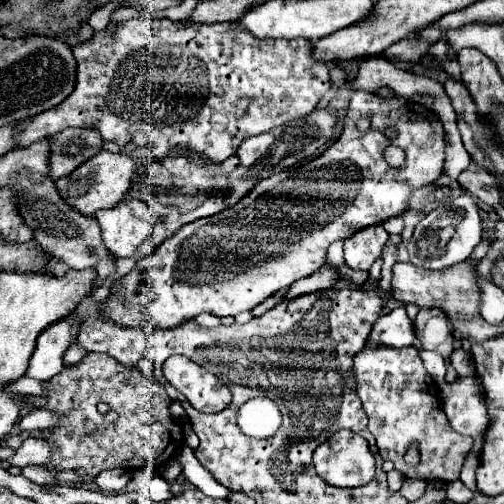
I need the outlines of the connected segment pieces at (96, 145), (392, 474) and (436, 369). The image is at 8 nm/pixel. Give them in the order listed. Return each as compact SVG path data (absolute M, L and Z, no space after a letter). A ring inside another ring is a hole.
M65 129L49 137L49 177L59 179L101 151L103 139L93 129Z
M395 469L387 473L387 482L391 492L399 491L404 480L405 476Z
M422 350L420 356L429 375L443 379L447 370L445 359L437 352L426 350Z

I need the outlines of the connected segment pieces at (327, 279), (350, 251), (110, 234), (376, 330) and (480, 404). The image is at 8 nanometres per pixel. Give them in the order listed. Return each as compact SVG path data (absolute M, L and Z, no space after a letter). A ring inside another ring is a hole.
M323 265L319 271L315 271L313 275L309 275L307 279L299 279L295 281L283 295L283 299L295 299L299 295L307 295L307 293L315 293L315 291L323 291L323 289L331 289L341 277L341 273L337 271L337 267L333 265Z
M383 225L367 227L365 231L351 235L349 239L345 239L345 265L349 269L369 271L381 255L381 249L387 239L389 233L383 229Z
M125 199L119 207L95 213L105 247L117 257L131 257L147 241L157 215L141 199Z
M405 307L393 309L389 315L383 315L375 321L371 333L369 333L369 345L371 347L409 347L415 339L415 331L411 325L411 319L407 317Z
M477 375L473 377L463 377L463 379L455 379L453 383L441 381L439 383L439 399L441 399L441 407L451 423L451 427L467 437L483 437L487 427L489 427L489 415L487 415L487 407L485 407L485 395L483 395L483 383Z

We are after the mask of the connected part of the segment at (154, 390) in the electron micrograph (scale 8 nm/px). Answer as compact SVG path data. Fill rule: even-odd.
M87 353L77 365L63 367L59 375L43 383L45 397L23 397L27 403L35 405L35 409L49 409L59 415L59 423L49 429L47 441L53 445L53 453L49 457L49 463L45 467L49 469L83 469L87 477L95 477L105 469L141 469L147 465L161 465L173 459L179 453L179 447L183 447L183 429L181 423L177 423L169 411L171 399L165 393L165 389L153 379L145 377L137 367L123 367L119 361L111 359L107 353ZM103 401L111 409L107 415L101 415L97 411L97 403Z

